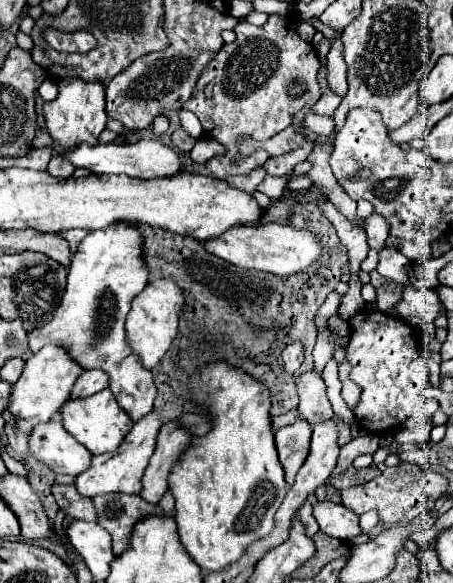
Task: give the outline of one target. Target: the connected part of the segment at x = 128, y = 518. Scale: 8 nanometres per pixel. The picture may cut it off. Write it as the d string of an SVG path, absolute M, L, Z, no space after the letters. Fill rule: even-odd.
M107 493L93 497L93 505L97 509L97 523L109 531L113 537L113 553L121 555L121 551L129 545L131 527L135 521L145 515L159 513L159 507L147 503L141 495L125 495L125 493Z

